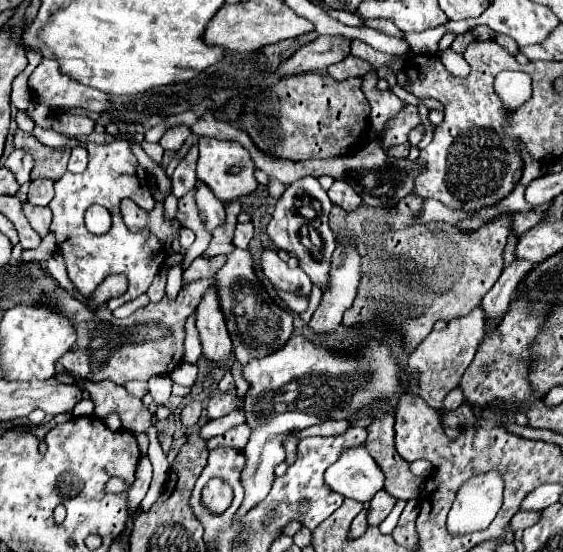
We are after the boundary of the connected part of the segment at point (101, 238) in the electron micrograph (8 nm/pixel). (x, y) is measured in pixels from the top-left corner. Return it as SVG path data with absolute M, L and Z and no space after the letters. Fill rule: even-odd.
M113 141L111 145L95 145L87 143L89 165L85 173L65 173L59 181L55 181L55 197L49 203L53 211L51 231L57 235L57 247L65 255L69 279L77 285L81 295L89 297L105 277L113 273L123 273L129 281L127 291L121 297L113 297L107 301L107 307L113 311L119 305L139 297L145 293L155 277L155 273L163 267L165 253L161 253L161 243L155 235L139 235L125 227L119 203L121 199L133 199L143 209L153 209L155 199L151 197L151 187L145 187L147 173L139 171L139 163L131 153L127 141ZM99 203L111 211L113 225L105 235L93 235L87 231L83 215L87 207Z

